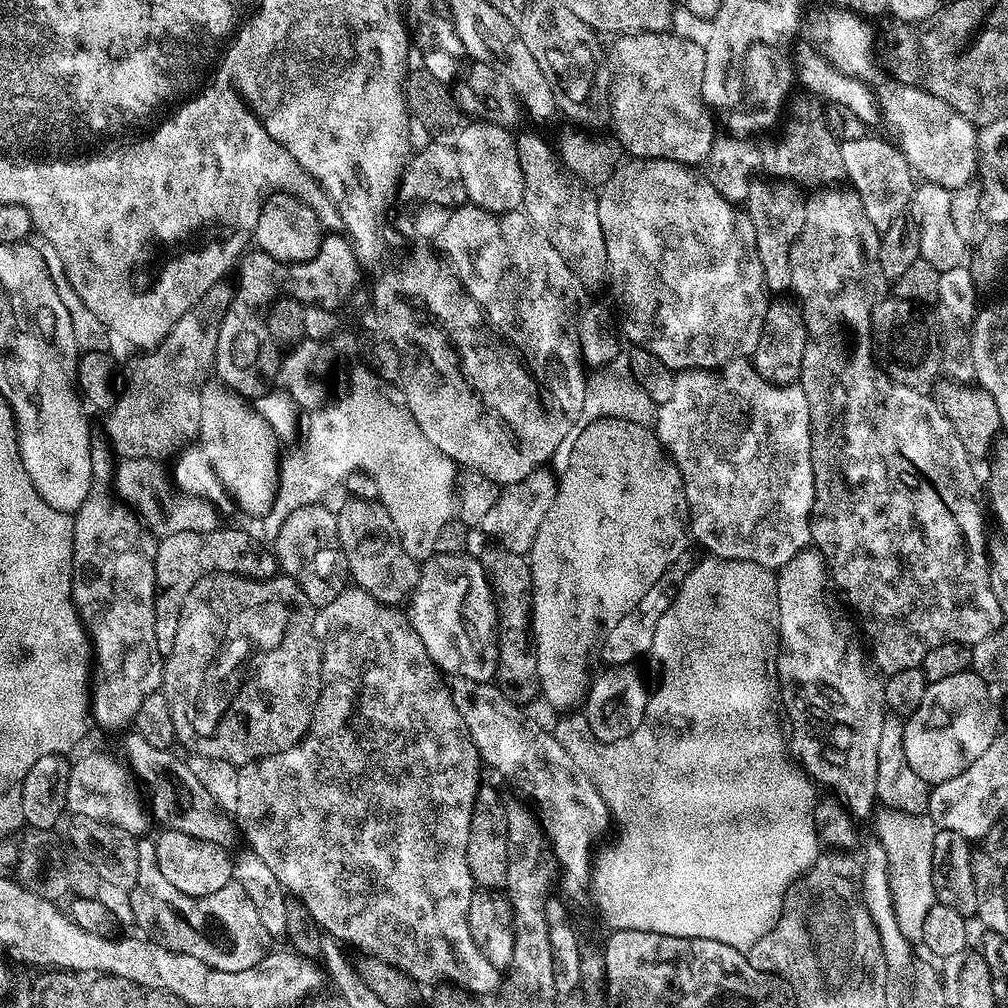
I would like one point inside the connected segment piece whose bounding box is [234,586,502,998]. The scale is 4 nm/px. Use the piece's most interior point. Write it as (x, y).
(366, 821)

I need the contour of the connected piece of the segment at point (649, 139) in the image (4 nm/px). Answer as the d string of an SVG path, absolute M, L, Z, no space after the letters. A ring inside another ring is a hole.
M665 32L620 34L610 44L612 119L620 144L638 160L672 160L685 166L703 165L712 153L714 135L704 94L708 56L692 40Z

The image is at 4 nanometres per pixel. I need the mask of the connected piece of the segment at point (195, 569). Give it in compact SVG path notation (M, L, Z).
M218 526L213 532L183 532L161 539L156 545L156 601L154 602L154 638L164 657L174 649L182 604L190 588L199 579L215 572L231 572L250 579L266 580L278 572L276 553L257 537L240 528Z

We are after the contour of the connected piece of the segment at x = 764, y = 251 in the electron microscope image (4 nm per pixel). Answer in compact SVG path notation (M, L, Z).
M776 182L773 188L753 187L746 201L746 211L754 226L754 238L758 242L758 258L762 262L764 283L773 293L788 292L788 259L790 250L796 245L796 239L802 234L804 225L805 201L794 192L787 183Z

